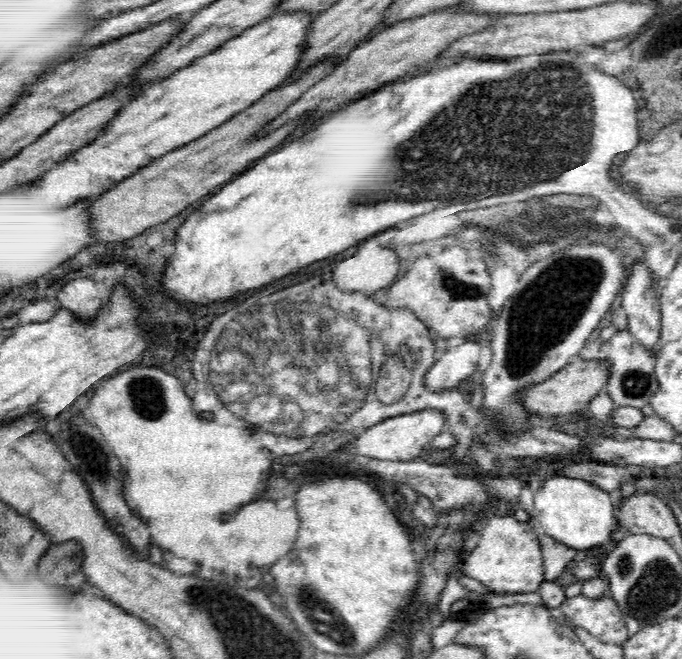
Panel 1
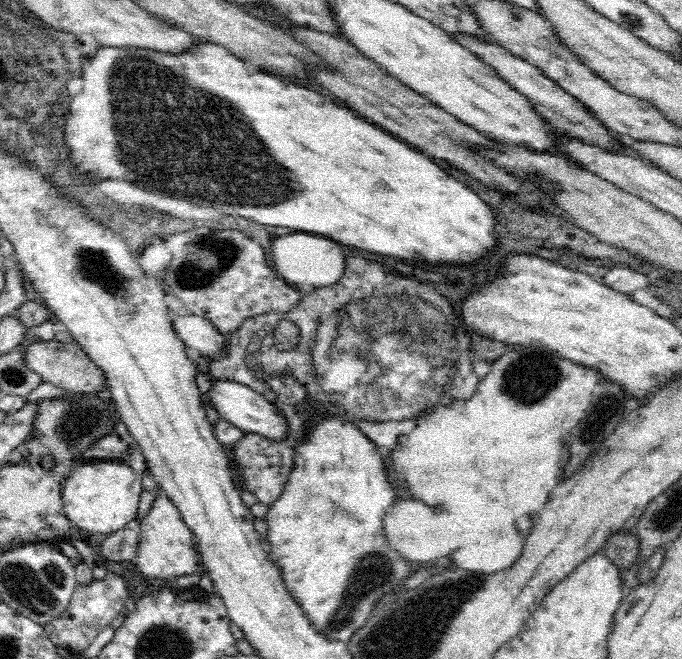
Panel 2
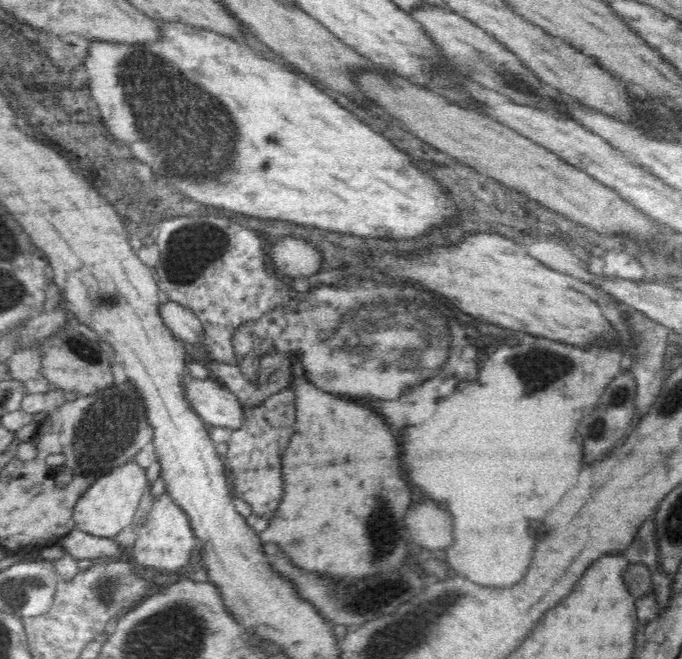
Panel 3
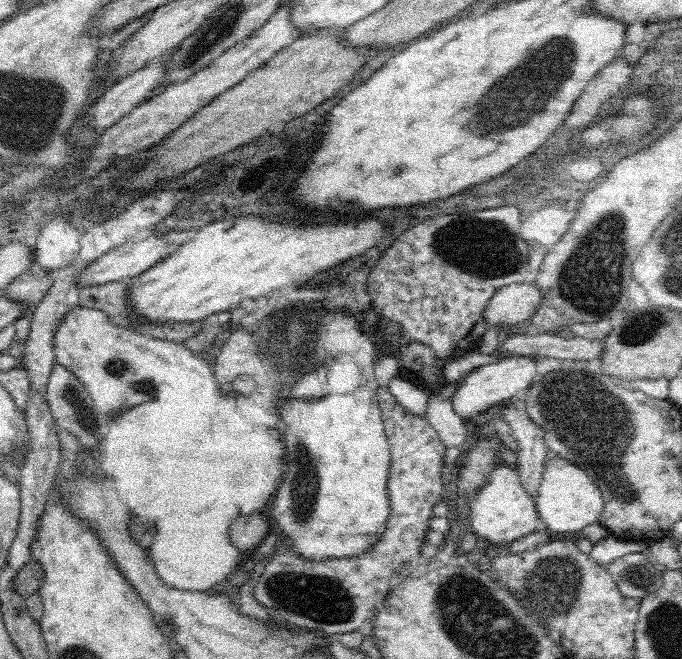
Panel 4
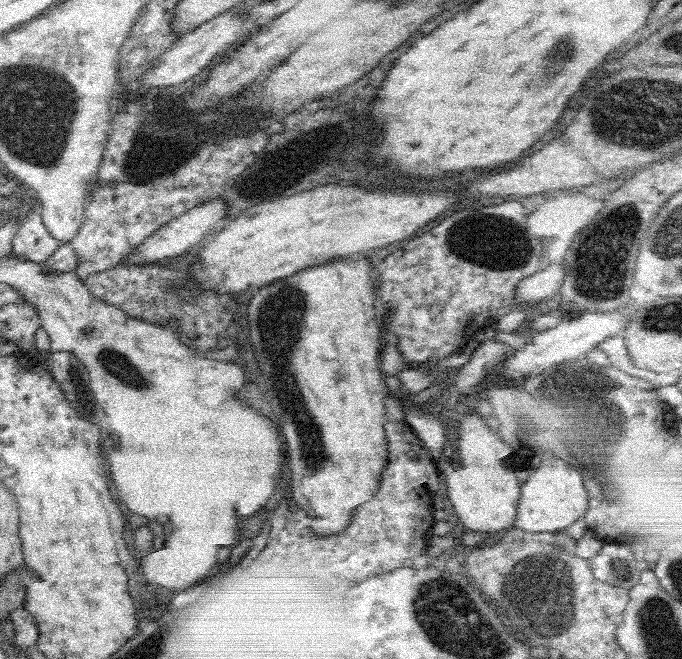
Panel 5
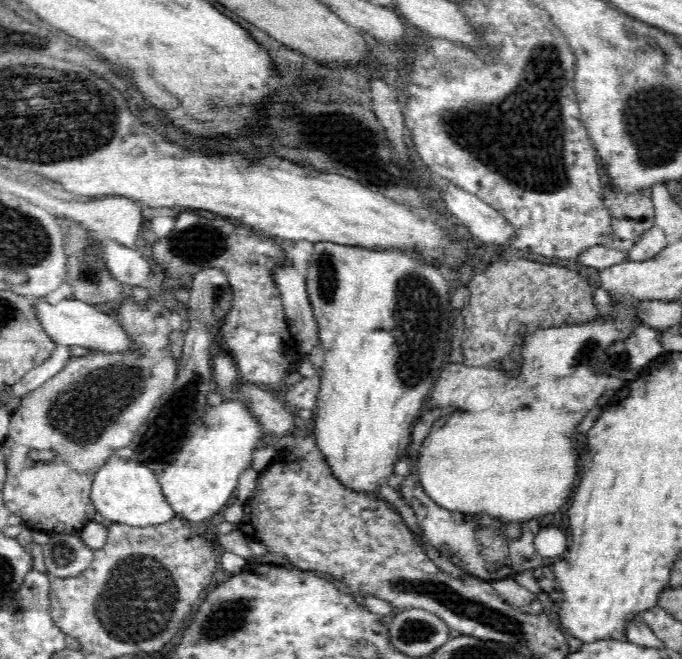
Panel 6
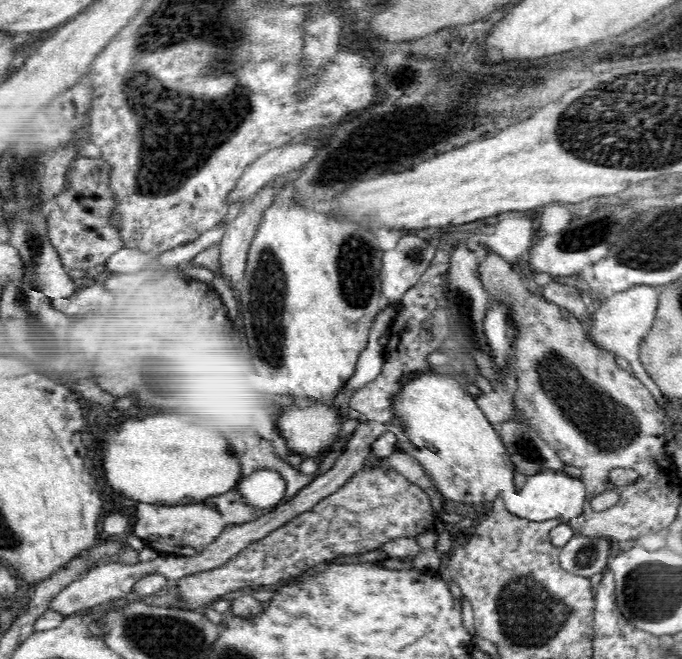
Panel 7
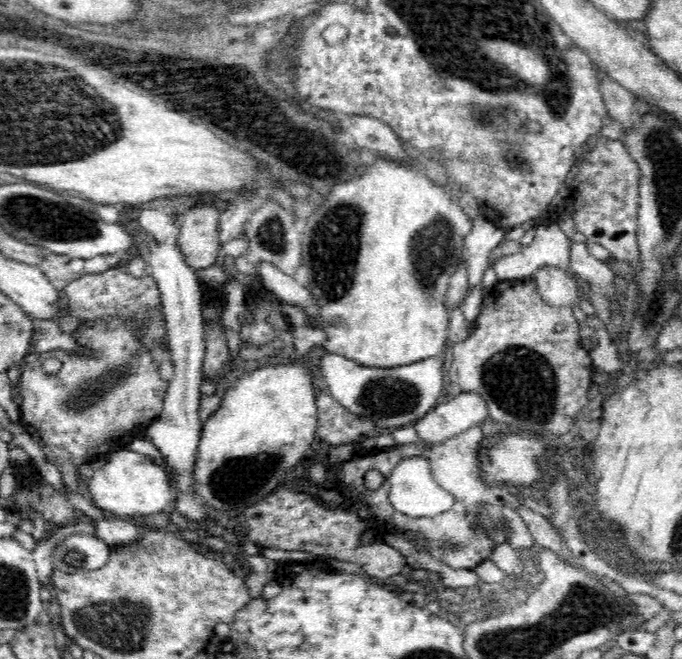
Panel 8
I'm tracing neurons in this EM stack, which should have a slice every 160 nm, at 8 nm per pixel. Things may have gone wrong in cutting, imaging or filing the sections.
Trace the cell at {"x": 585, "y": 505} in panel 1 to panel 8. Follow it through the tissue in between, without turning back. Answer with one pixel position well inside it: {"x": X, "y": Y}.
{"x": 131, "y": 484}

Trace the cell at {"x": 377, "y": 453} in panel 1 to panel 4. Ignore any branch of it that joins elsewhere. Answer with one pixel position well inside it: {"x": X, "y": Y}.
{"x": 483, "y": 388}

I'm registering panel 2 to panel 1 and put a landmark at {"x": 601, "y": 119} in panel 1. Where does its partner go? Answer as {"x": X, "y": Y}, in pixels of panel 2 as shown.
{"x": 97, "y": 125}

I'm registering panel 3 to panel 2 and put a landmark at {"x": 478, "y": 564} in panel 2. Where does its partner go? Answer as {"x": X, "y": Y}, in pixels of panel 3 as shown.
{"x": 481, "y": 568}

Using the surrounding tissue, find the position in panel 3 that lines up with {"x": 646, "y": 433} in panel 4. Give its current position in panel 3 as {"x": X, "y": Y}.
{"x": 57, "y": 440}

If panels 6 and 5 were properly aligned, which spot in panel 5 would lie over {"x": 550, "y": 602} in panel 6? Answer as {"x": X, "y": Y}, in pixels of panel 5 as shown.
{"x": 123, "y": 605}

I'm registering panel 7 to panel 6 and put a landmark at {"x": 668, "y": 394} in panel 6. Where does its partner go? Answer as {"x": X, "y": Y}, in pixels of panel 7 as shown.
{"x": 3, "y": 392}

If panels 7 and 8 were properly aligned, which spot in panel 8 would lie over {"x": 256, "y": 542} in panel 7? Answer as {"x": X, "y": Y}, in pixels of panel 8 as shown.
{"x": 414, "y": 551}

